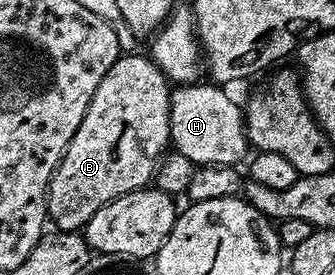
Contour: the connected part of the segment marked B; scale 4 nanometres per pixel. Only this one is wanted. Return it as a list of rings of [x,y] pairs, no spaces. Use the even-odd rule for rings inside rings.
[[[123,53],[101,77],[101,85],[93,93],[85,117],[73,133],[61,161],[51,178],[47,190],[47,218],[60,231],[79,231],[109,201],[125,193],[139,191],[154,180],[155,168],[159,166],[171,142],[169,129],[169,80],[158,65],[146,54]]]

